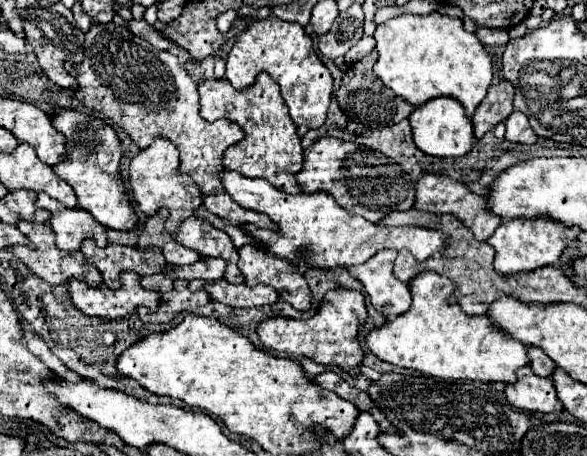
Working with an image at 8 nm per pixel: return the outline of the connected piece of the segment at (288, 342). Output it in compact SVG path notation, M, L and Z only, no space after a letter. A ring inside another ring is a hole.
M336 288L326 292L316 316L308 320L294 320L294 318L266 318L258 324L258 336L264 346L276 350L276 352L288 352L288 354L302 354L318 364L332 364L338 366L352 377L360 374L359 367L364 360L364 352L358 342L358 332L368 320L366 302L364 296L358 290L346 290Z

